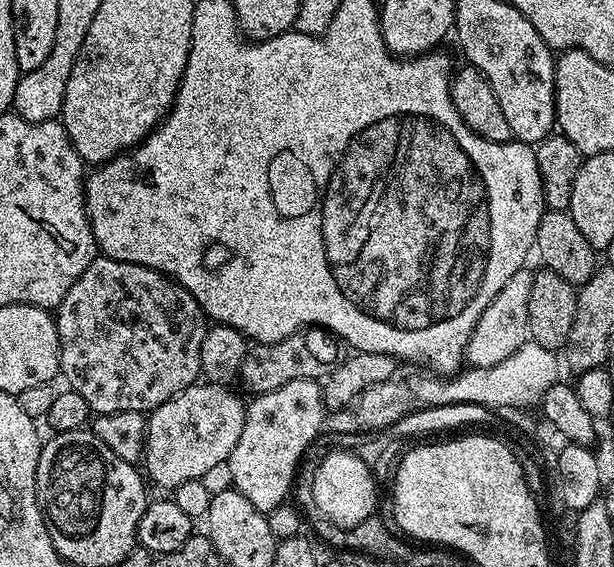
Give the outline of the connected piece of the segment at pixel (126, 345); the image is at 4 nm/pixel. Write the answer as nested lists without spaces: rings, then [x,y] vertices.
[[[98,257],[70,285],[70,293],[55,308],[60,342],[60,375],[71,390],[86,397],[89,412],[96,415],[143,411],[150,413],[201,378],[202,341],[210,326],[204,309],[183,284],[153,267]]]

